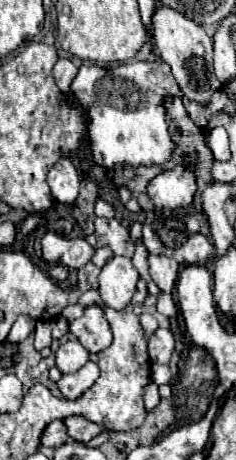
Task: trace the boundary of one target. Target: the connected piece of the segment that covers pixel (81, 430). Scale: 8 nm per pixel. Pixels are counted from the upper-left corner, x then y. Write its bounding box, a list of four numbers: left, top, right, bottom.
[65,415,105,441]

